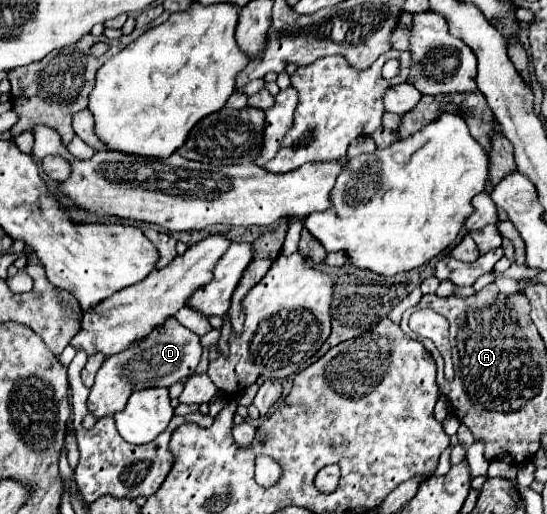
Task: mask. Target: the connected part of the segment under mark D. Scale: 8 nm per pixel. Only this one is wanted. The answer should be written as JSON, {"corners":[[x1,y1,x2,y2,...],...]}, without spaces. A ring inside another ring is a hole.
{"corners":[[174,317,166,319,164,325,156,327,142,343,134,349,126,349,118,355,108,357,96,373,96,381,88,395,88,411,102,419,106,415,114,415,124,409,128,397,138,389,150,387,170,387,172,383,188,377,194,373,196,365,200,363,200,337,180,325]]}

